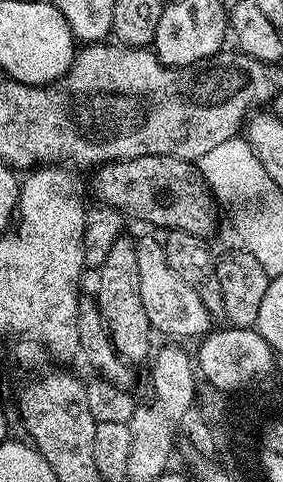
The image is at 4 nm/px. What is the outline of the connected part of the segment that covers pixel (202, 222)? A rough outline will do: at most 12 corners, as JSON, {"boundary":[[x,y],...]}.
{"boundary":[[140,156],[97,171],[98,202],[204,239],[216,198],[193,161]]}

